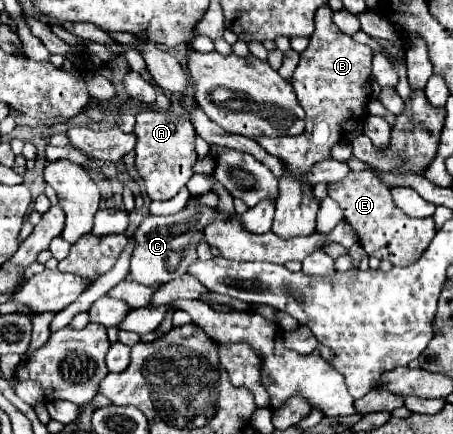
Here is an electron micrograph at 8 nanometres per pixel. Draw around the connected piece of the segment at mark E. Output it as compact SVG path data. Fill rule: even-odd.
M350 171L346 179L338 183L328 183L328 195L340 205L340 209L344 211L344 217L358 231L360 245L364 247L364 251L370 257L386 259L396 267L406 267L418 261L418 257L422 257L422 253L426 251L426 245L430 245L436 233L436 225L432 217L414 219L402 213L392 203L390 189L372 171L360 171L360 173Z

